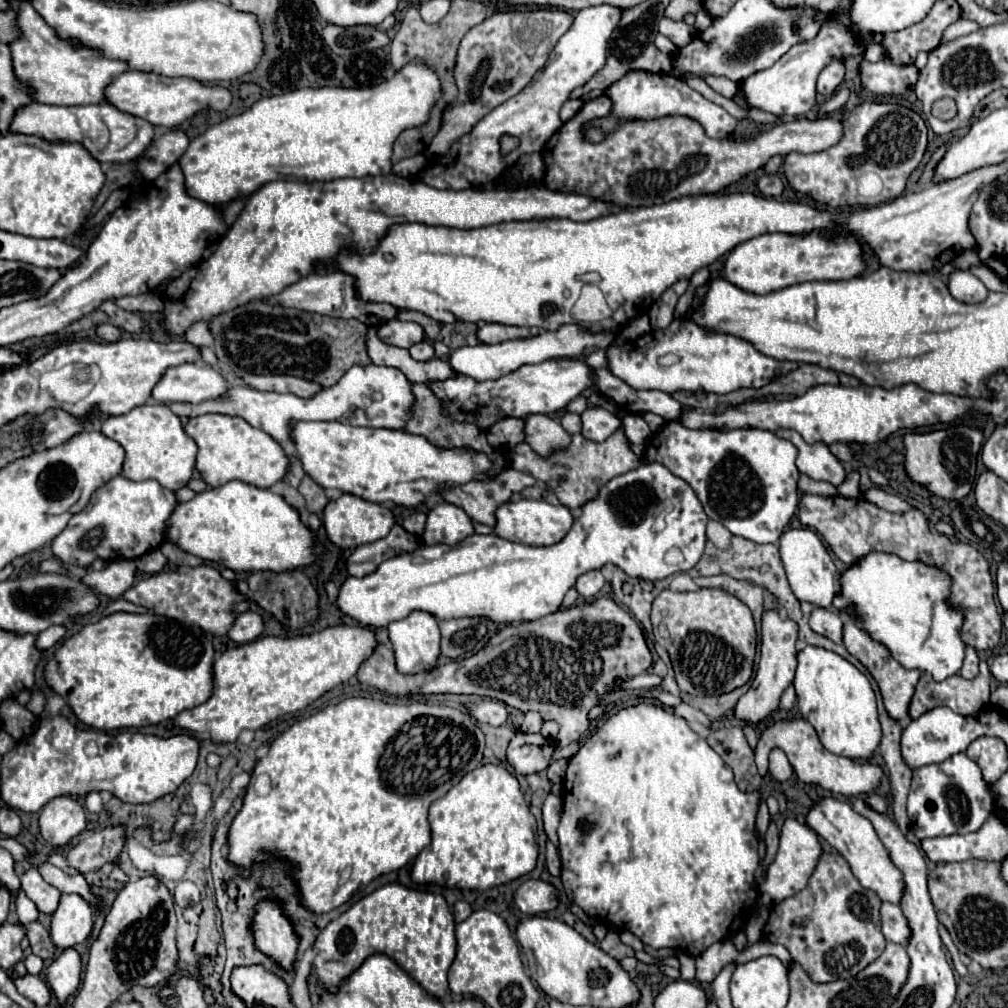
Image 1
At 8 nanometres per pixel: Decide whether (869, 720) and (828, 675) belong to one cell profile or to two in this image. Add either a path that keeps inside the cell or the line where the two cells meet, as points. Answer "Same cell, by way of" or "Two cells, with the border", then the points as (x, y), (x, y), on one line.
Same cell, by way of (872, 717), (852, 705)

